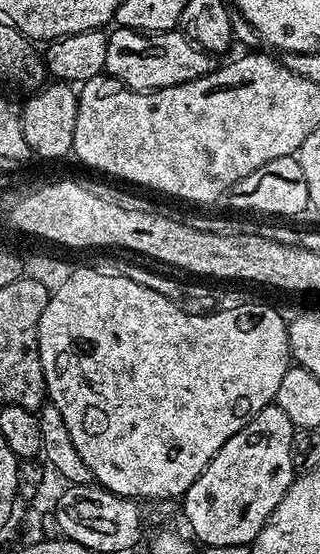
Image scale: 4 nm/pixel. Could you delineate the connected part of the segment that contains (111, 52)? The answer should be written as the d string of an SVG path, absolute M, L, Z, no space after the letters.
M121 26L115 30L108 35L104 70L135 91L157 91L163 87L182 85L208 75L214 69L213 56L188 38L183 30L149 33Z

